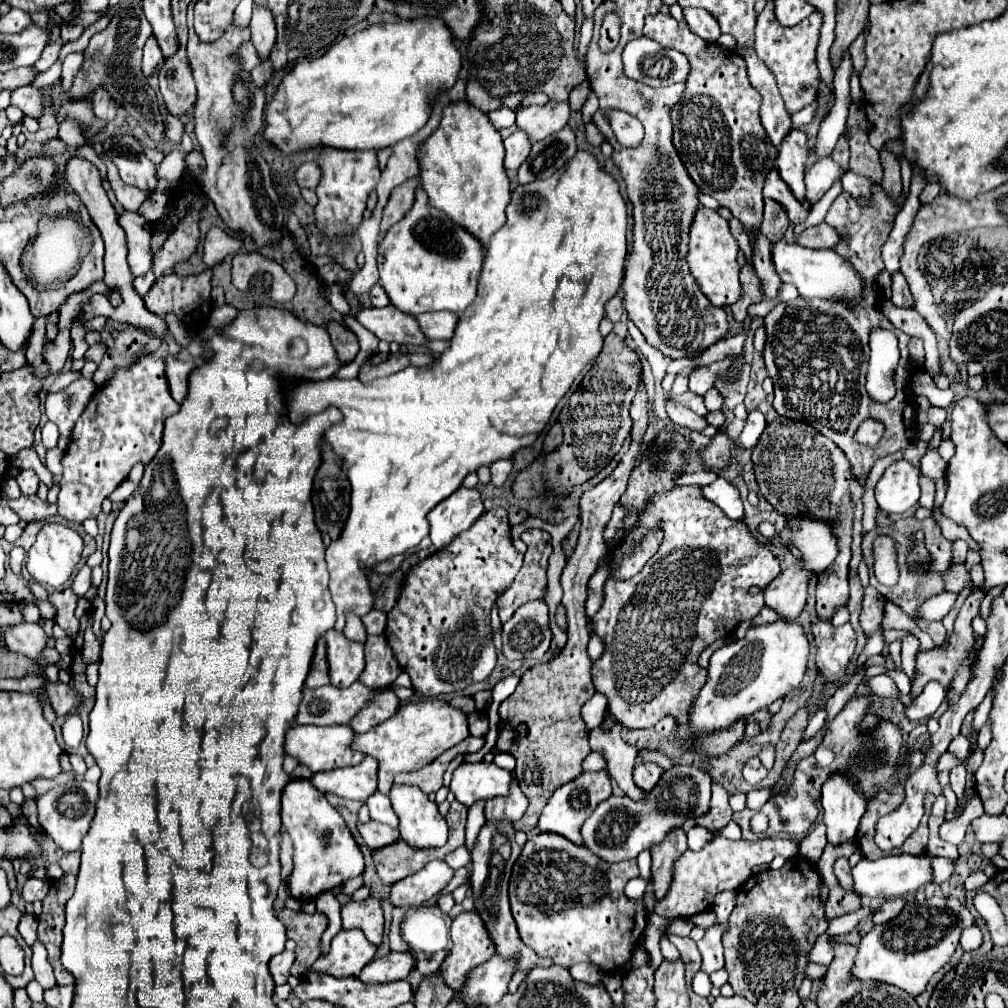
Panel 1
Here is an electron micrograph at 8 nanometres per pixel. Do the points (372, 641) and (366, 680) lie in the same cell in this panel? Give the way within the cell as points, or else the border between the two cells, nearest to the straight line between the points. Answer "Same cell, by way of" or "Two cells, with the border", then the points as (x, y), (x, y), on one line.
Same cell, by way of (377, 661)

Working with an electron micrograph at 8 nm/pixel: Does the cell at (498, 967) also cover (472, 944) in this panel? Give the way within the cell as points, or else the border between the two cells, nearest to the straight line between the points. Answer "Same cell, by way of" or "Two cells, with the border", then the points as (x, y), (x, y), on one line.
Two cells, with the border (459, 993), (460, 989), (465, 985), (466, 977), (471, 973), (471, 970), (490, 960), (496, 953)

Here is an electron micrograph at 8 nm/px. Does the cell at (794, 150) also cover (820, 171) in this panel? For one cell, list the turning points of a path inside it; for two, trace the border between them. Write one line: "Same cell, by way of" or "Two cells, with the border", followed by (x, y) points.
Two cells, with the border (807, 168), (806, 174), (804, 175), (806, 199), (807, 202), (810, 202), (812, 205)

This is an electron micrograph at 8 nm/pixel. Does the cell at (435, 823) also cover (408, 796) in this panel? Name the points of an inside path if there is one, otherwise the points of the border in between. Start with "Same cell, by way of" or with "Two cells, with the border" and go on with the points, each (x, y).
Same cell, by way of (421, 822)

